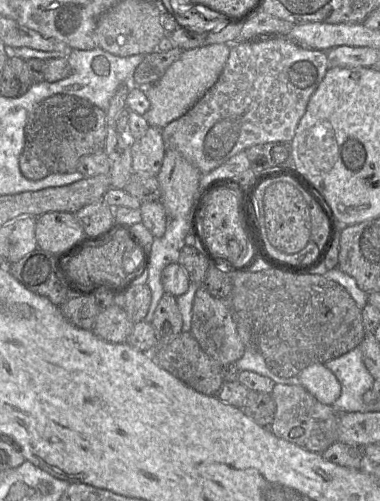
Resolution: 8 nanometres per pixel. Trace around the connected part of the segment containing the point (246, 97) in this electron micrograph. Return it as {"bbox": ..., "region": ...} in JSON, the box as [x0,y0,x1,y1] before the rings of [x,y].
{"bbox":[162,34,329,173],"region":[[[273,34],[252,41],[232,43],[229,57],[217,82],[186,114],[162,129],[166,150],[179,152],[201,173],[208,173],[251,146],[291,142],[311,96],[329,68],[326,51],[304,48],[286,36]]]}

